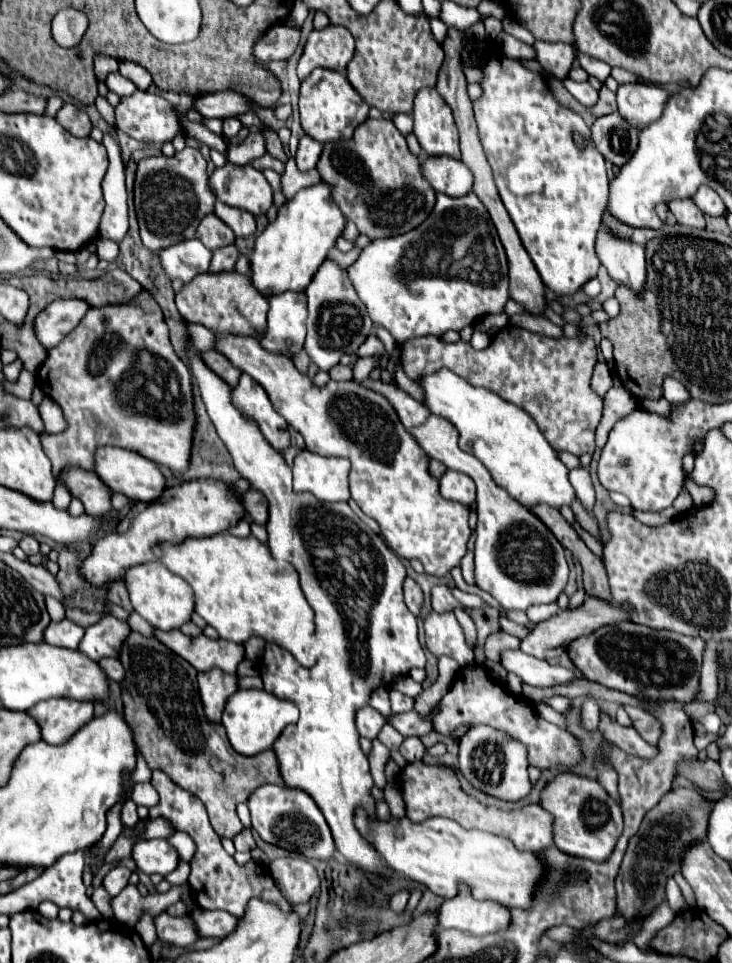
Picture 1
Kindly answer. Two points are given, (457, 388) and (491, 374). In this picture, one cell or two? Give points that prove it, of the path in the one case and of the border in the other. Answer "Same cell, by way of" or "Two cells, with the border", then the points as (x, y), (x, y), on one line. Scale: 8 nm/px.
Two cells, with the border (435, 372), (442, 370), (442, 368), (447, 368), (460, 376), (460, 378), (466, 380), (466, 382), (477, 387), (492, 390), (492, 392), (505, 399)

